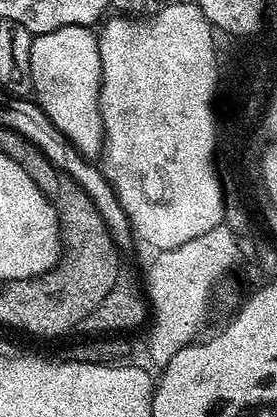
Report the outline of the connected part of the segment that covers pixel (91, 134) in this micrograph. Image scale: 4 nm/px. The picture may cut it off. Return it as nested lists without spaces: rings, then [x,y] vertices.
[[[62,27],[31,40],[29,69],[33,73],[33,99],[40,109],[73,141],[81,154],[95,157],[104,150],[103,118],[99,108],[101,53],[96,32],[91,27]]]

